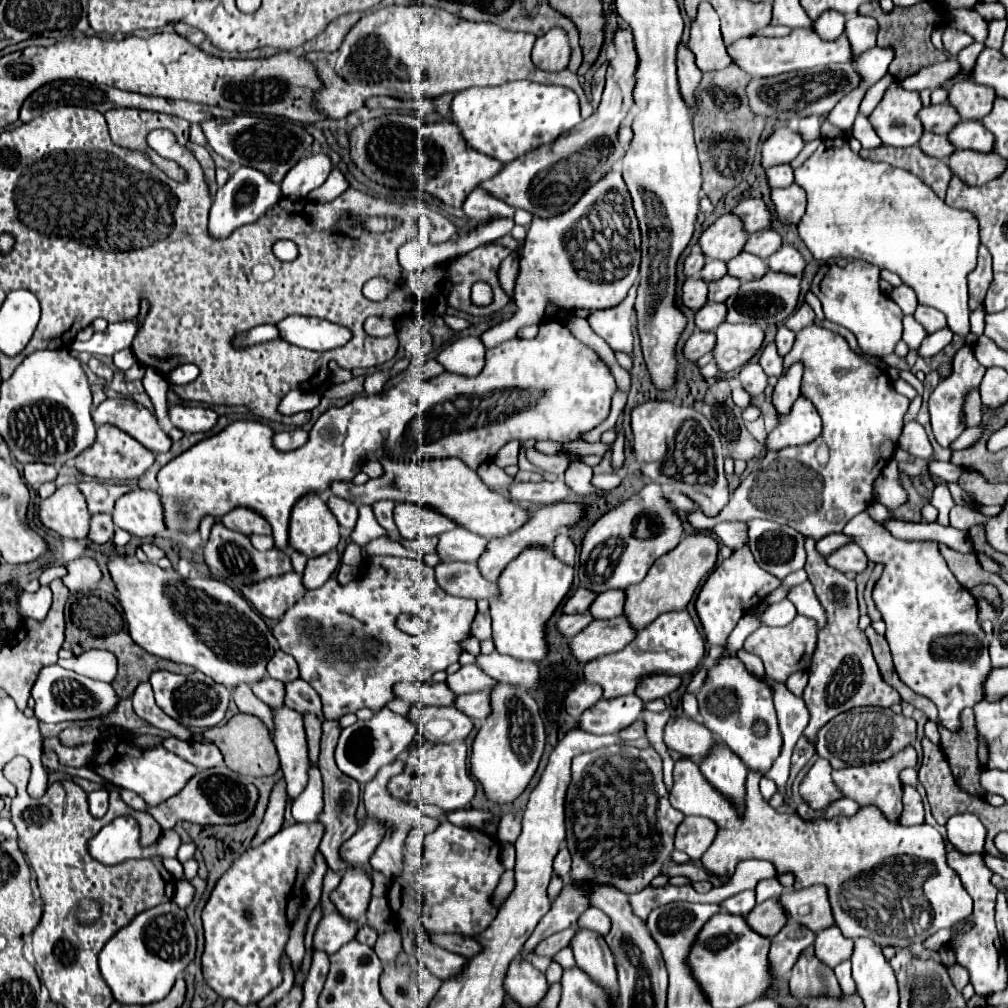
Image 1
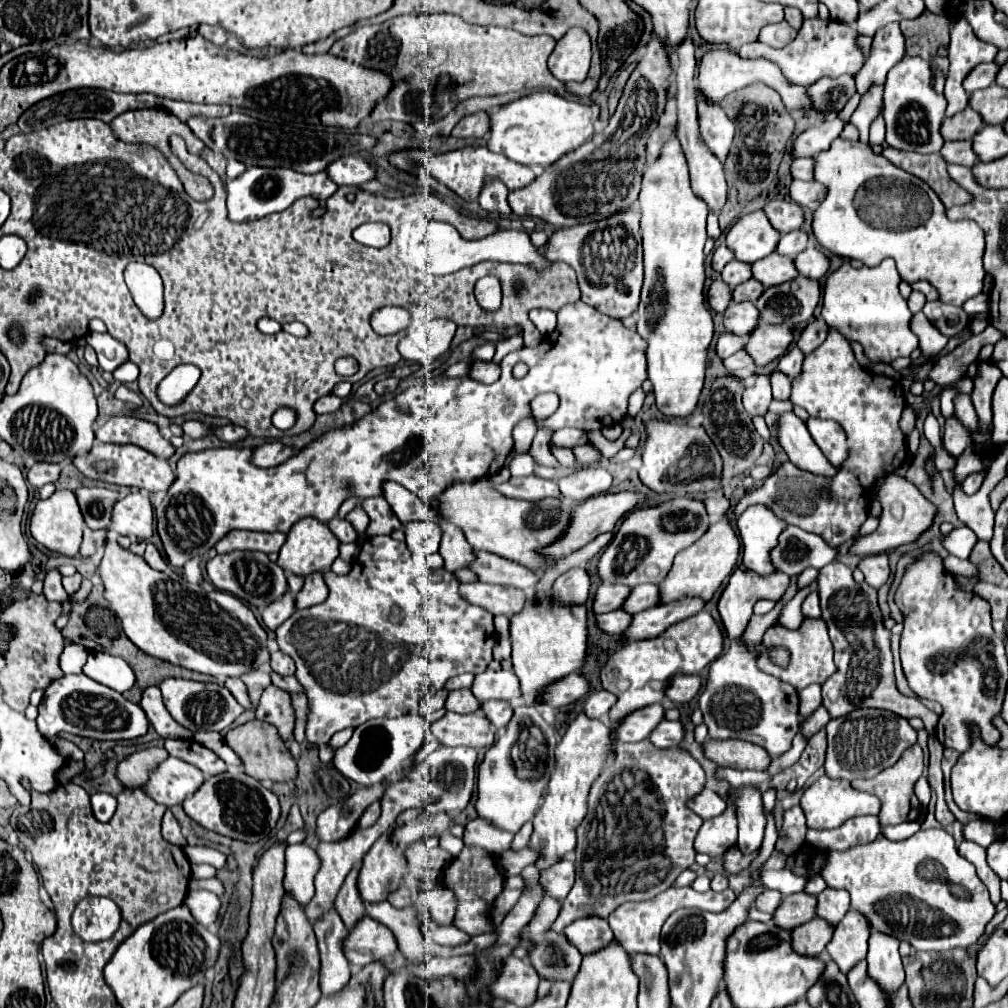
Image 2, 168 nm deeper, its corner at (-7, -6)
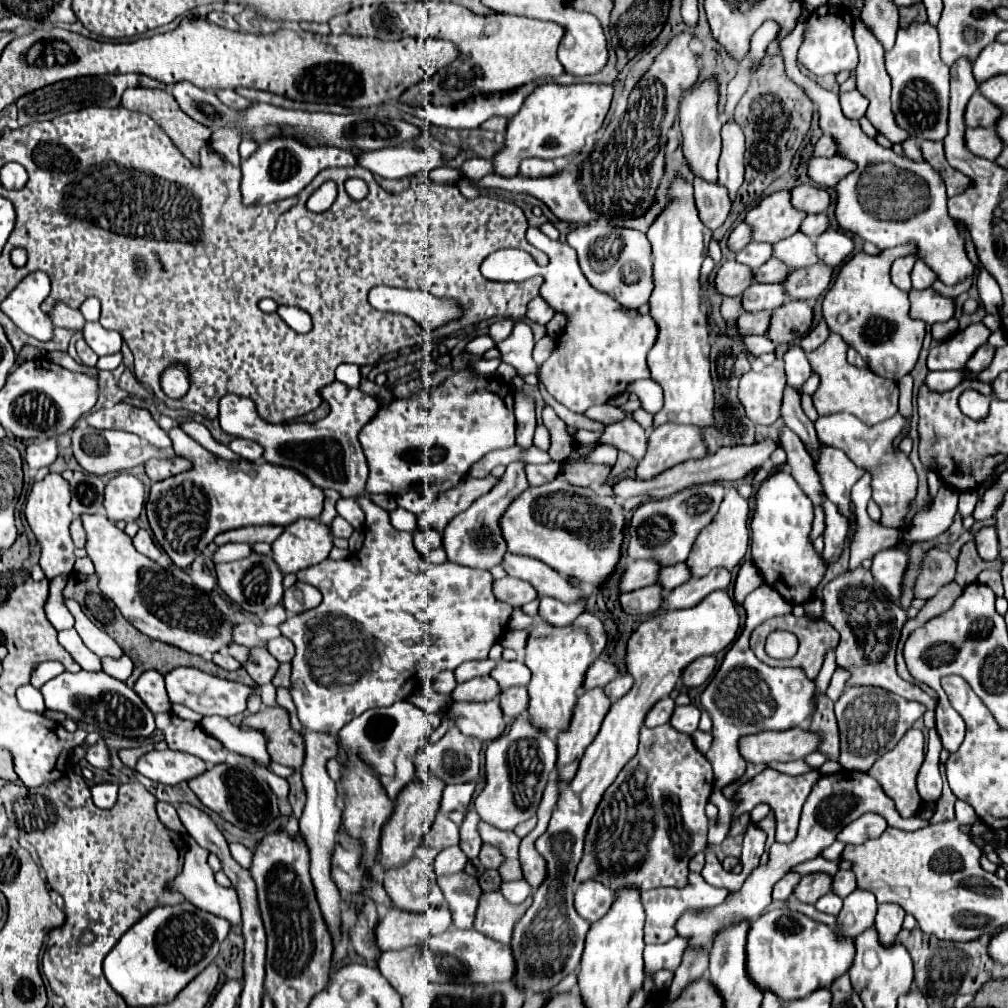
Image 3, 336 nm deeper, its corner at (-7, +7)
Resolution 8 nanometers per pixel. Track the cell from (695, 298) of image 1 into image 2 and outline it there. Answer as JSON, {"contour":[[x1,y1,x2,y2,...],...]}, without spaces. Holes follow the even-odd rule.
{"contour":[[715,279,713,285,709,287,709,307,715,311,715,313,723,313,731,301,731,289,729,285,725,285,721,279]]}

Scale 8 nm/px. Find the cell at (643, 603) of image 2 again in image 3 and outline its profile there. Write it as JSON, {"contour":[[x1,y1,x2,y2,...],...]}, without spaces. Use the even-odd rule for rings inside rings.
{"contour":[[681,562,681,564,675,564,675,566,663,568,661,574,659,574,659,584,667,592,667,590,673,590,675,586,681,586,683,582,687,582,687,578,691,578,689,566,685,562]]}

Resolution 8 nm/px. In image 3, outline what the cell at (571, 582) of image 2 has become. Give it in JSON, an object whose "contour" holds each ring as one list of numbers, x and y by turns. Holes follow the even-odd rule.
{"contour":[[541,598,541,606,539,606,539,616,545,622,551,622,551,626,567,626,571,624,581,612,585,610,585,604,577,602,577,604,563,604,555,598]]}

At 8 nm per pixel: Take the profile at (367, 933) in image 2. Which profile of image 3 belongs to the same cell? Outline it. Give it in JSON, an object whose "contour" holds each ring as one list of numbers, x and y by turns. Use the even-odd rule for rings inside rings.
{"contour":[[447,904,429,908,425,914,391,908,377,924,377,944,385,950,403,950,423,944,431,934,443,934,451,928,451,910]]}

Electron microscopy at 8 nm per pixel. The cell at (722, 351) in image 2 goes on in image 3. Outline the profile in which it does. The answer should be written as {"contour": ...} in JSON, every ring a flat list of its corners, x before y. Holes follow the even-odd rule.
{"contour":[[763,310,763,312,745,312,741,314,741,318,737,320,739,332,743,336,751,336,751,334,767,334,767,324,771,320,771,312]]}

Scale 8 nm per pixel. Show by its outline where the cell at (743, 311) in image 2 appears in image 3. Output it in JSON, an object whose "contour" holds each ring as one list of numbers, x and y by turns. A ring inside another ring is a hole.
{"contour":[[753,284,743,292,743,308,747,312,775,310,787,300,789,296,781,284]]}

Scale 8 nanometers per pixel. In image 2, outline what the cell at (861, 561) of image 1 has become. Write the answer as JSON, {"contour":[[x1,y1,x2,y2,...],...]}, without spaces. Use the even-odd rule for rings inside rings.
{"contour":[[871,555,871,557,863,557,857,565,857,569,863,571,865,581,871,587,881,587,887,579,889,579,889,563,887,563,887,555]]}

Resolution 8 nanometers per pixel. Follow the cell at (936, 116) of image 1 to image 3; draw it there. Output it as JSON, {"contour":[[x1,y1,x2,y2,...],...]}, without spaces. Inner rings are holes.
{"contour":[[975,92,965,110,965,124,989,128,995,126,997,120,999,120,999,108,993,102,989,102,983,94]]}

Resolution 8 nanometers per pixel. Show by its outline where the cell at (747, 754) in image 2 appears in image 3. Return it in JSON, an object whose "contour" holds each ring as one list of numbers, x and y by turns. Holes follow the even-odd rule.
{"contour":[[797,726,783,732,759,732,753,736,745,736,739,742,739,752,747,762,769,764,803,760,805,756,817,752,819,746,821,736,817,732]]}

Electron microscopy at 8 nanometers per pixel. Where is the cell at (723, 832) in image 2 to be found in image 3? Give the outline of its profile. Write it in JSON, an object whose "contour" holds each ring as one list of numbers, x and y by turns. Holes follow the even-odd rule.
{"contour":[[767,768,765,772,761,772,759,776,755,776,751,782,743,784,735,796,735,800,739,802,739,808,735,810,735,816,743,814,743,812,751,812,757,804,767,804,776,820,775,840,777,842,791,842,797,836,797,826,799,826,799,816,801,816,801,808,809,796,809,792,813,790,815,782,821,778,821,774,817,770,811,770,807,774,799,774,799,776,789,776,783,772,777,772,773,768]]}

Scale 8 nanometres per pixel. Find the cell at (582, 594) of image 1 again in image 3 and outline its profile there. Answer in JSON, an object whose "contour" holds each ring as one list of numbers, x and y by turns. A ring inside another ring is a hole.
{"contour":[[635,560,627,566,623,578,621,578,621,592,631,592,637,588,645,588,651,586,659,580,659,570,663,566,655,560]]}

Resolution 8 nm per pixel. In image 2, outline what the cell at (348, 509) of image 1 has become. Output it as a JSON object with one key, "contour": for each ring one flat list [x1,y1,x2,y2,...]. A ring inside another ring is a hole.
{"contour":[[333,517,327,525,329,525,329,529,337,535,337,539,339,539,341,543,355,543,355,541,357,541,355,527,351,527,351,523,347,523,347,519]]}

